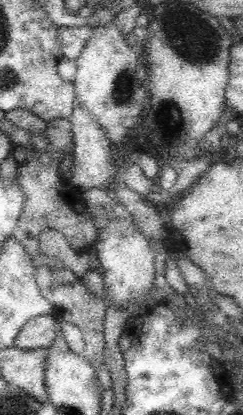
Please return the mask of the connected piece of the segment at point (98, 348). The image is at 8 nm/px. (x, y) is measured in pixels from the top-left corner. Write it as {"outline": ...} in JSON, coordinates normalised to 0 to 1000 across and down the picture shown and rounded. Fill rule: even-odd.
{"outline":[[[156,643],[140,672],[173,716],[222,740],[222,764],[230,769],[259,764],[272,773],[292,773],[337,795],[350,817],[350,858],[370,870],[370,882],[395,892],[395,916],[424,937],[453,933],[457,901],[436,887],[424,858],[432,827],[424,769],[432,749],[444,745],[436,728],[412,716],[395,718],[391,711],[362,706],[333,677],[309,677],[296,684],[239,682],[239,677],[222,675],[218,648],[198,643]]]}

